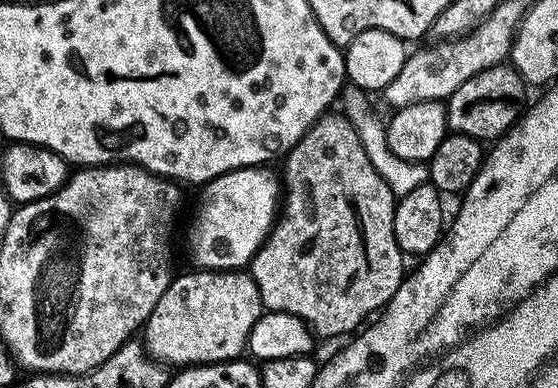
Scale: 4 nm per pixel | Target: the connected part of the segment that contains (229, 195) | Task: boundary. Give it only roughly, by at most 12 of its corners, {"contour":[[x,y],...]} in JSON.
{"contour":[[268,166],[201,185],[195,269],[242,270],[270,235],[282,184]]}

